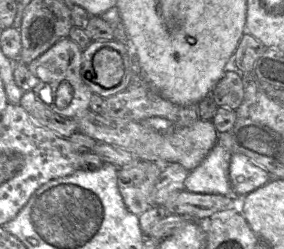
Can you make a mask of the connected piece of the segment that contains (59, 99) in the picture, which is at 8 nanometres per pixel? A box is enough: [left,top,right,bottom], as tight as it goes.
[27,38,93,119]

